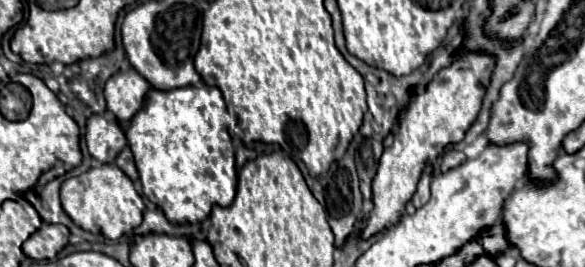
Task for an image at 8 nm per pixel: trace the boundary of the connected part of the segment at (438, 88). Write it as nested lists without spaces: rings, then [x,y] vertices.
[[[474,53],[464,55],[458,57],[450,67],[442,69],[422,95],[411,95],[408,111],[400,123],[400,131],[394,143],[380,157],[376,177],[372,181],[374,209],[366,219],[366,227],[362,229],[362,239],[370,239],[372,235],[398,223],[398,217],[402,217],[406,203],[416,193],[418,179],[428,159],[438,157],[448,143],[458,143],[464,137],[464,125],[468,129],[480,111],[492,69],[494,69],[492,57],[474,55]]]

